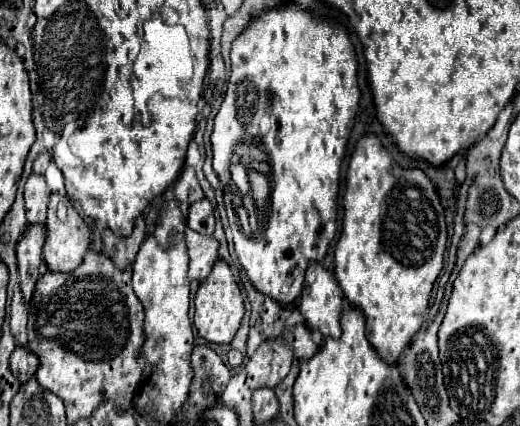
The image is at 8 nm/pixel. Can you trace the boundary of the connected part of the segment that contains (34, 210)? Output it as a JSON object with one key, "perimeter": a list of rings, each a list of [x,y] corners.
{"perimeter":[[[31,173],[25,183],[25,209],[29,223],[45,223],[51,189],[43,175]]]}

